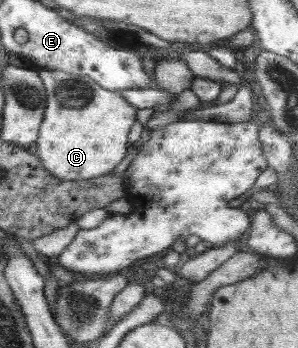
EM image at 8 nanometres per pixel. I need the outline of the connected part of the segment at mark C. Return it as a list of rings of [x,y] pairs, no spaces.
[[[39,70],[47,95],[47,106],[41,122],[37,143],[37,157],[51,176],[62,180],[84,180],[110,172],[121,163],[129,151],[129,131],[135,125],[138,109],[130,105],[119,91],[103,89],[89,76],[59,70]]]

